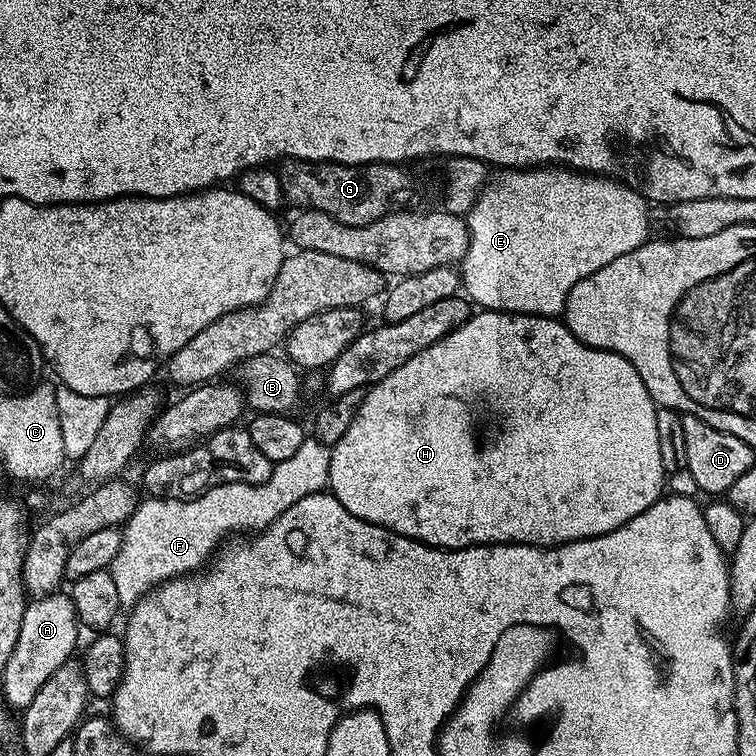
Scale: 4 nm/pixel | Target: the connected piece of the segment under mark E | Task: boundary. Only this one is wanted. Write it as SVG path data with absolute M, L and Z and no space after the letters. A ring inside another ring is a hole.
M567 166L513 168L497 171L489 179L480 195L476 197L476 204L472 211L467 213L466 223L468 225L468 249L462 261L462 288L465 293L468 291L466 293L467 299L473 305L480 304L476 306L481 309L493 312L522 312L525 316L551 316L556 318L563 313L568 292L578 281L594 274L594 270L602 270L602 266L614 262L614 258L622 258L622 254L630 254L630 250L645 244L650 236L650 233L648 233L648 224L650 228L650 204L635 188L603 174L578 172Z

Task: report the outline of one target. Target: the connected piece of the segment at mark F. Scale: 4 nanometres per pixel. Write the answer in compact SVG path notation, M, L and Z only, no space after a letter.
M306 438L291 458L272 465L270 478L266 478L266 482L261 484L219 484L208 488L199 496L183 500L148 498L145 499L145 504L144 501L137 503L132 515L123 521L120 549L110 565L114 587L118 589L121 605L137 604L159 584L165 584L168 580L173 580L175 576L186 576L203 569L213 559L217 549L231 537L228 536L231 532L255 534L260 529L273 524L283 512L290 510L290 506L294 506L294 502L315 492L325 491L328 488L331 457L332 449L329 445L315 438Z

